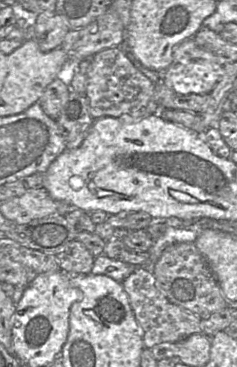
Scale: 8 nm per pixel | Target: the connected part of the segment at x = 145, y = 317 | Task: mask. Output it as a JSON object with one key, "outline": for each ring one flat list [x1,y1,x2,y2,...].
{"outline":[[150,268,136,269,122,282,134,316,142,328,144,347,151,349,164,342,179,342,195,333,202,333,201,318,176,304,171,303,160,291,157,281]]}

